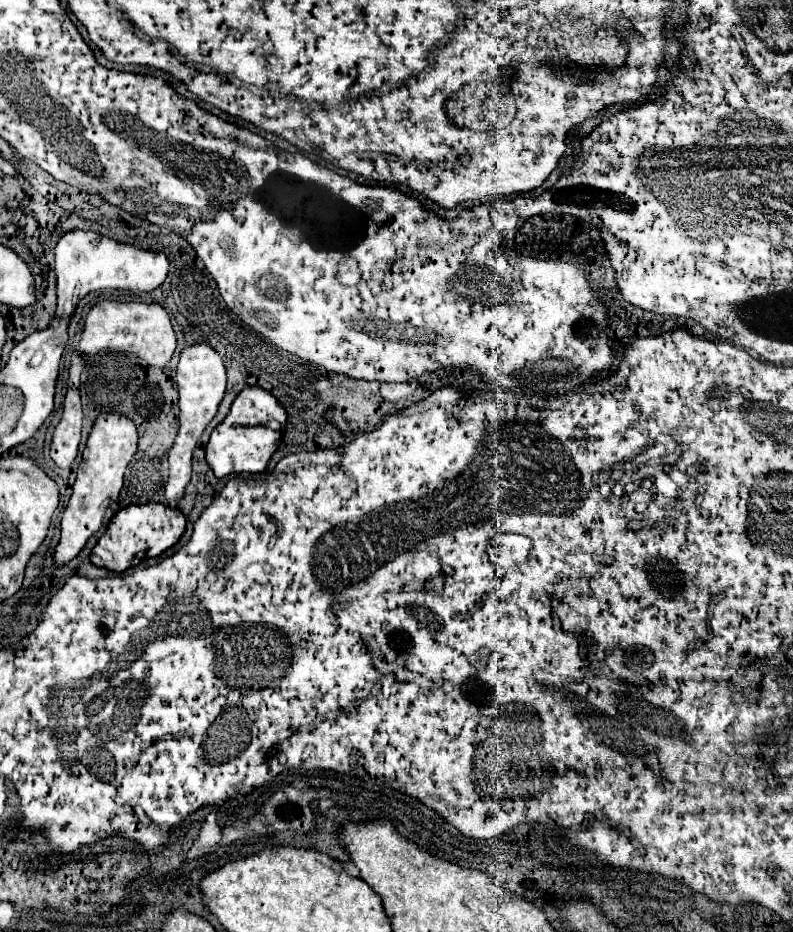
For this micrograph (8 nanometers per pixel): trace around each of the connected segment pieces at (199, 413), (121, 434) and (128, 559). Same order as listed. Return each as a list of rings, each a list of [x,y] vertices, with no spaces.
[[[194,344],[182,350],[180,362],[176,368],[176,382],[180,392],[180,428],[174,446],[168,452],[170,460],[170,476],[166,482],[166,500],[176,502],[184,496],[184,490],[190,482],[192,474],[192,450],[198,444],[204,428],[212,422],[218,412],[218,406],[224,398],[226,390],[226,368],[218,352],[214,352],[208,344]]]
[[[106,412],[96,418],[96,422],[90,430],[84,454],[82,454],[82,462],[78,466],[76,482],[72,486],[72,490],[74,490],[72,498],[62,514],[62,538],[54,552],[54,562],[58,566],[70,562],[84,548],[88,538],[100,528],[106,508],[120,494],[124,470],[137,452],[138,439],[136,424],[128,416],[122,416],[116,412]]]
[[[166,504],[126,506],[112,516],[106,532],[94,546],[90,560],[92,560],[92,564],[96,564],[100,568],[106,568],[112,572],[124,572],[126,568],[136,566],[142,560],[142,556],[154,558],[154,556],[160,556],[164,550],[172,548],[184,534],[184,526],[186,526],[184,514]]]

